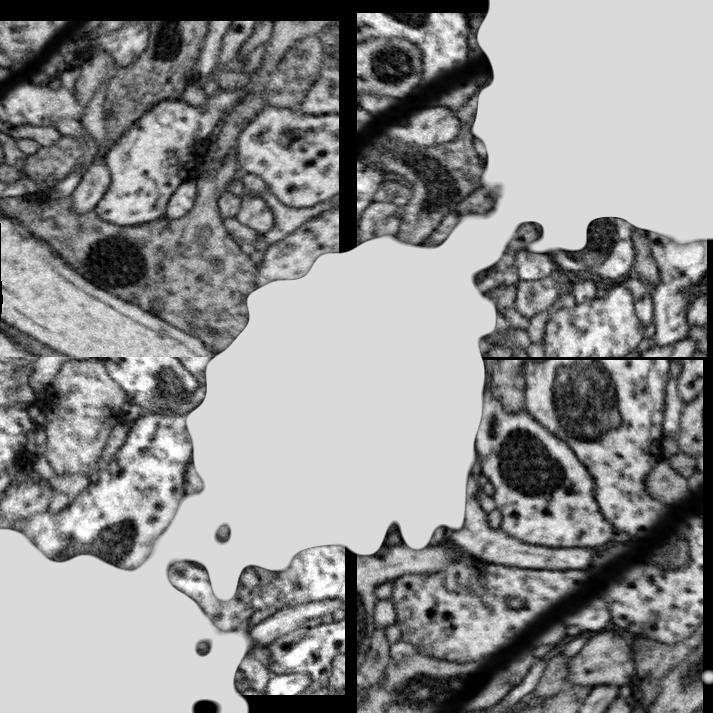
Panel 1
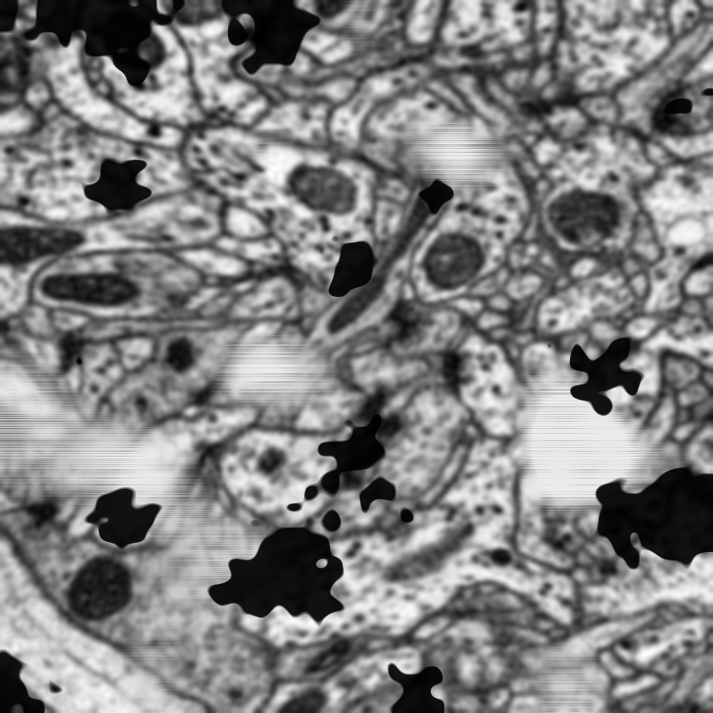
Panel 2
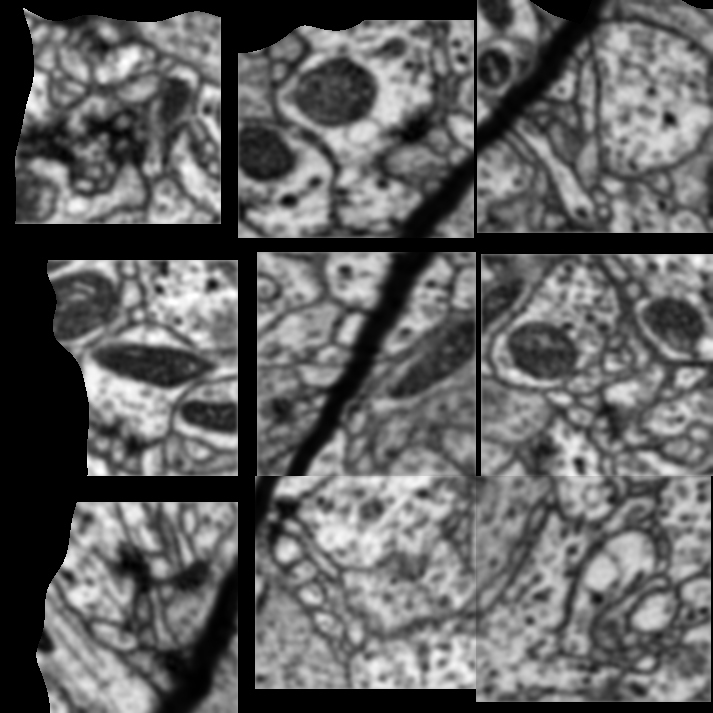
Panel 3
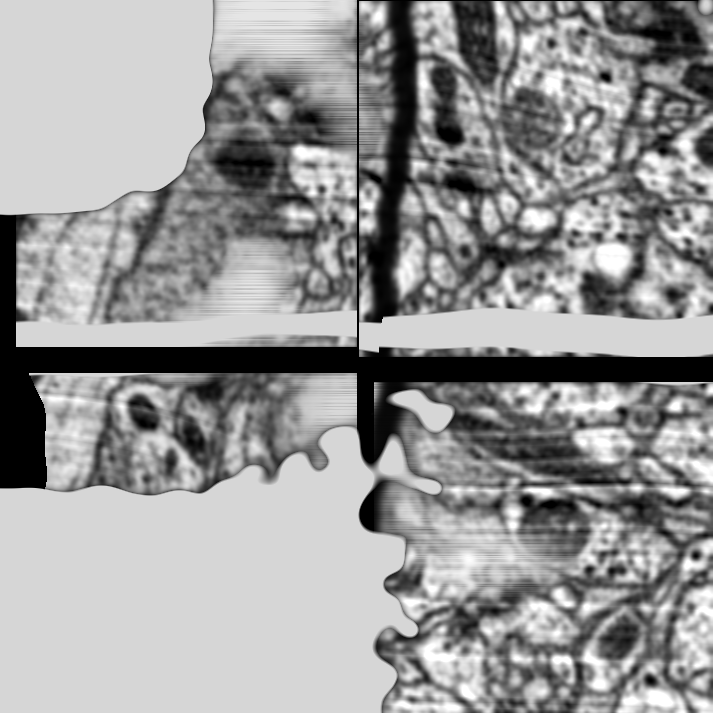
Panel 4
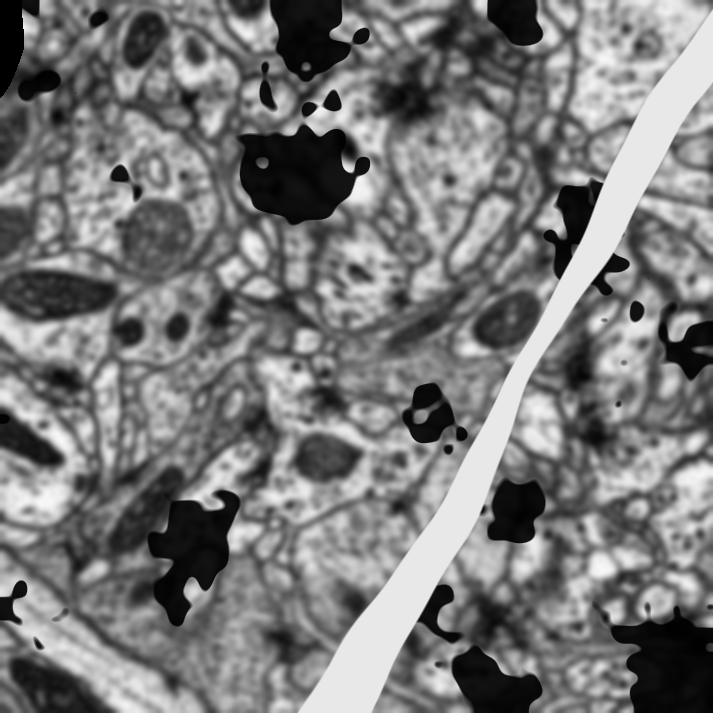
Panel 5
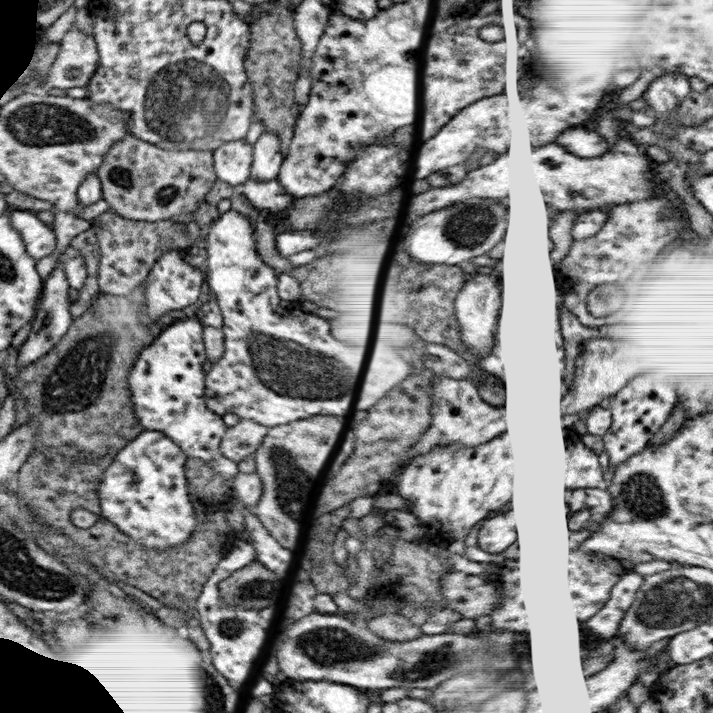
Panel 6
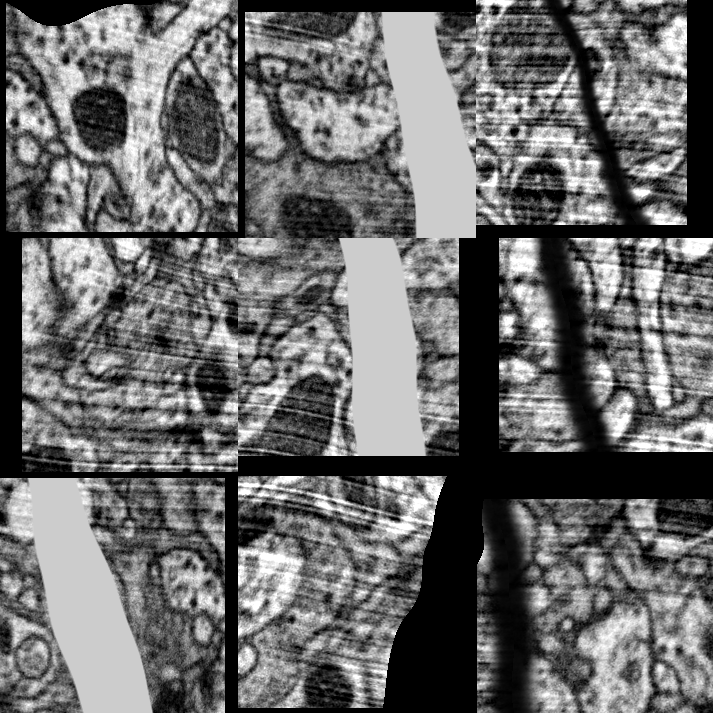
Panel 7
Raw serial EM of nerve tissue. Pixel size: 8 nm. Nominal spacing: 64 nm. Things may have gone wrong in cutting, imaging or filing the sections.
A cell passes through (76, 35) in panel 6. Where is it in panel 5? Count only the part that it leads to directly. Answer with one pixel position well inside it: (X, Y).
(50, 217)

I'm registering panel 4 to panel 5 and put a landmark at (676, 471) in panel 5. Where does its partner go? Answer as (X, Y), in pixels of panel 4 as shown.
(458, 704)

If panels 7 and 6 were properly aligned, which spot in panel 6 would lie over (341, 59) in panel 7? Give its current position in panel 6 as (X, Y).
(236, 385)

